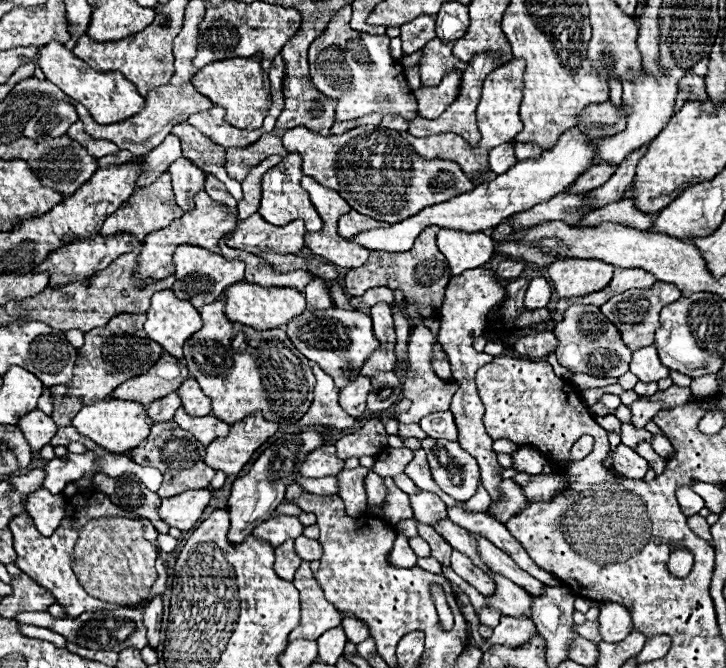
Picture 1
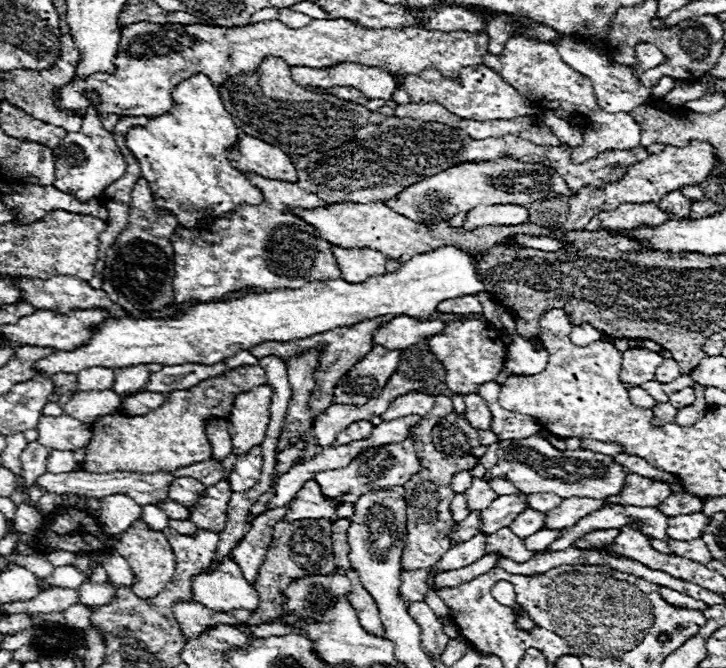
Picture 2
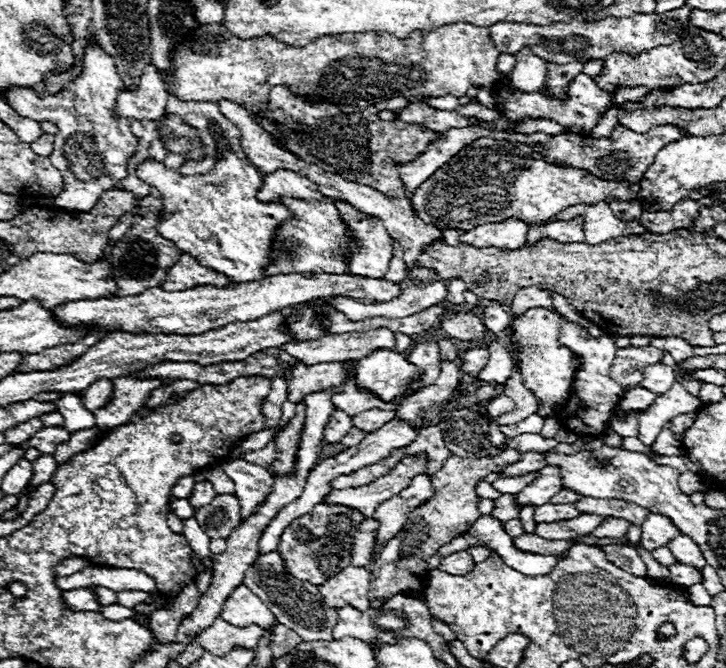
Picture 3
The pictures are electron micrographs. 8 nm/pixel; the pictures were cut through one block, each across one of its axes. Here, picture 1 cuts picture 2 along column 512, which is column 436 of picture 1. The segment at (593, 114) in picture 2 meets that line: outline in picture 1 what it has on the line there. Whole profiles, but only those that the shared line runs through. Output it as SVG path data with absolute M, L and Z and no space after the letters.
M434 38L422 48L422 58L418 68L424 86L438 86L444 76L466 70L466 62L452 56L452 46L454 46L452 42L442 42Z

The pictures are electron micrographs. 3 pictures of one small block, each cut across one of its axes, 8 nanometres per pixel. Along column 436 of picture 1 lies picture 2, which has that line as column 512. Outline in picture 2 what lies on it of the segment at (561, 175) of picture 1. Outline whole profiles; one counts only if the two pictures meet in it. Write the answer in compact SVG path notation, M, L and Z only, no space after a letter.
M494 204L494 206L476 206L466 214L464 226L468 230L476 226L518 226L528 222L528 208L518 204Z

